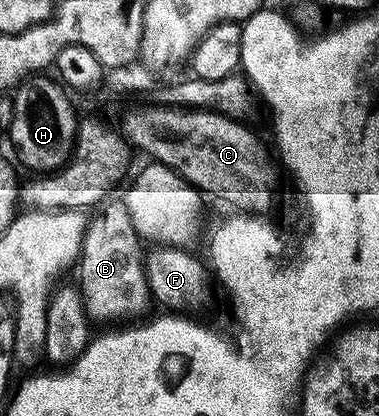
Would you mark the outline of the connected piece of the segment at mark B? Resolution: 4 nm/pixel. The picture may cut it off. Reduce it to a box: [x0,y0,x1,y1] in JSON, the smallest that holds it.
[79,208,151,322]

